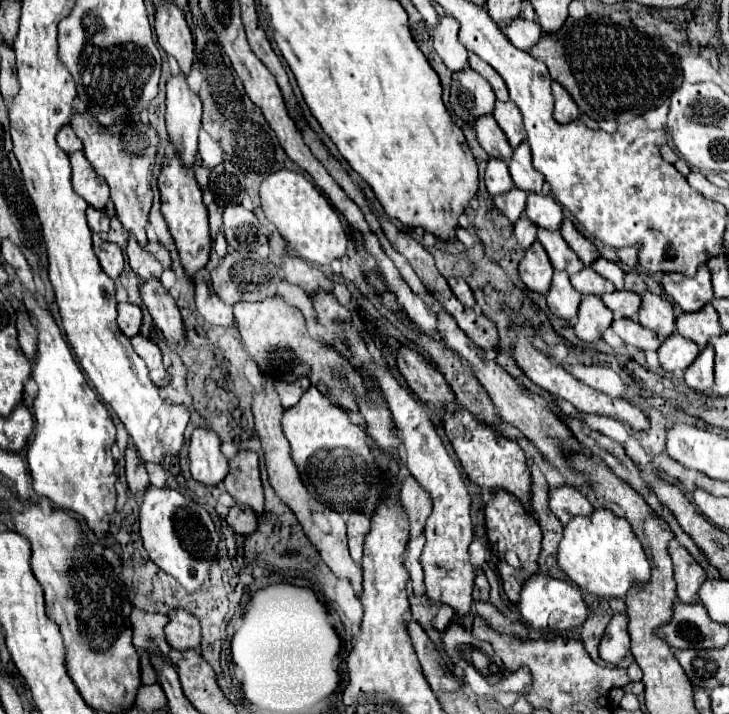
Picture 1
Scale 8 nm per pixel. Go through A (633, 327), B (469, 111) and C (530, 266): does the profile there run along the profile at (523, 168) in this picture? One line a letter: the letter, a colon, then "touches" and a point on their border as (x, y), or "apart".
A: apart
B: apart
C: apart

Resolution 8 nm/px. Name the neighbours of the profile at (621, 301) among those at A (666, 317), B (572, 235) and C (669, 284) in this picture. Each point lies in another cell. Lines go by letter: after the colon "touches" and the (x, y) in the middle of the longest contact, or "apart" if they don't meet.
A: touches (639, 306)
B: apart
C: apart

